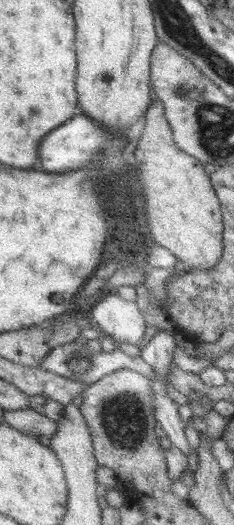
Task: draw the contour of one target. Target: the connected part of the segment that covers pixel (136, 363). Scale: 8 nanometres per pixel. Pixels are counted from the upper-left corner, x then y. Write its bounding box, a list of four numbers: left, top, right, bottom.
[42,342,156,386]

